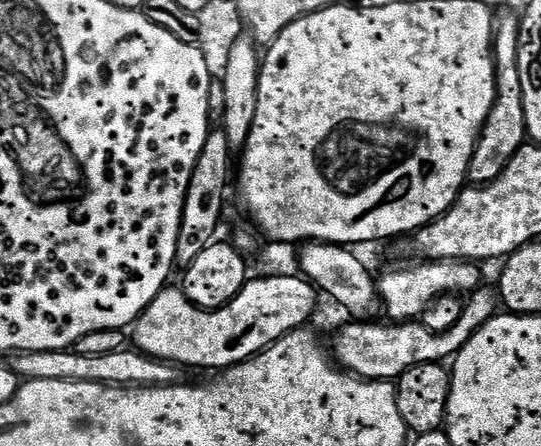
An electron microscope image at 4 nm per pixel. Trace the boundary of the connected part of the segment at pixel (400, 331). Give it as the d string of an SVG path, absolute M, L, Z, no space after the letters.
M482 285L464 300L464 305L459 321L446 331L431 329L423 321L349 321L333 339L332 358L358 379L382 381L396 381L404 371L415 365L444 364L459 354L463 345L467 345L467 341L471 341L471 337L475 337L475 333L498 314L499 295L494 288L492 291L488 285Z

